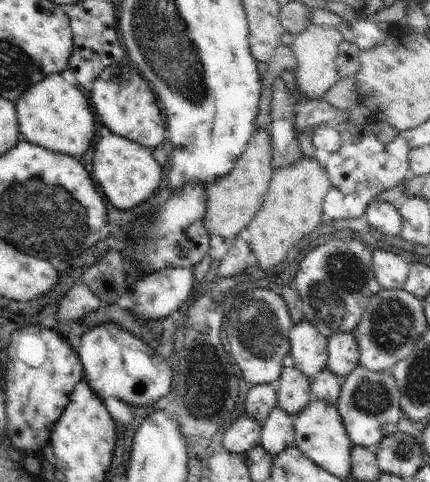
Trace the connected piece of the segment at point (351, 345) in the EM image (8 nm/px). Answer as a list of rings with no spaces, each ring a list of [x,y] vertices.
[[[333,332],[328,337],[326,349],[326,367],[339,378],[349,376],[349,372],[353,372],[360,359],[360,348],[353,332]]]

